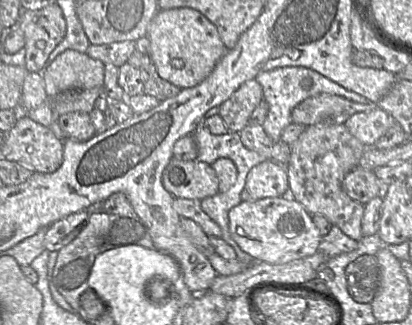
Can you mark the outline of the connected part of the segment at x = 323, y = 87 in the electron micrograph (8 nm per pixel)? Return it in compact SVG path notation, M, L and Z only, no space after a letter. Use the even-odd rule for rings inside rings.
M300 66L275 68L258 74L255 79L263 90L263 99L268 104L268 113L262 127L266 134L274 141L279 142L284 128L292 123L291 113L296 105L308 97L317 94L334 94L340 97L354 97L360 100L365 97L345 89L320 73Z

